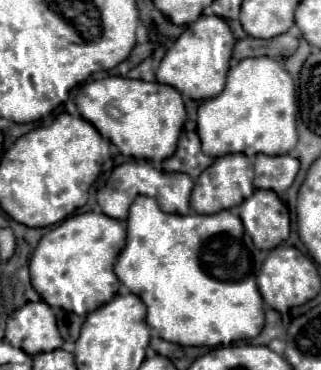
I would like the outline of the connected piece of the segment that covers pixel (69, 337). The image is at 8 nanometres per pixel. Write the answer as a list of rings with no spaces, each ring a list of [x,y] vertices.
[[[57,311],[57,327],[65,341],[77,341],[83,319],[71,311]]]

